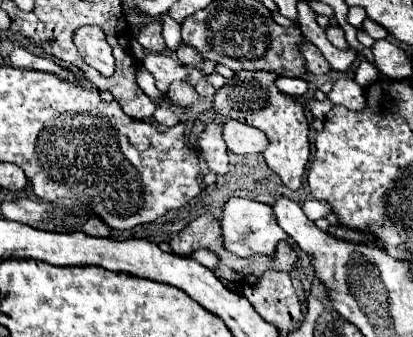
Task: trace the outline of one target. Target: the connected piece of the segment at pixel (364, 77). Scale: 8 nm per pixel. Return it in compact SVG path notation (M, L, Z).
M366 60L360 62L355 72L355 80L362 86L366 87L376 81L379 71Z

